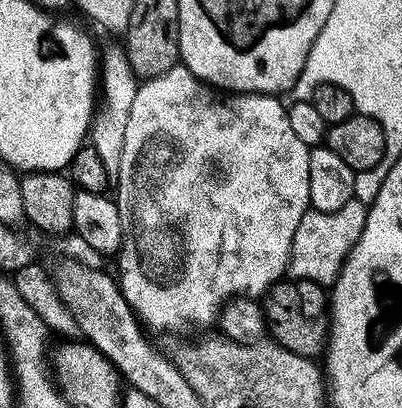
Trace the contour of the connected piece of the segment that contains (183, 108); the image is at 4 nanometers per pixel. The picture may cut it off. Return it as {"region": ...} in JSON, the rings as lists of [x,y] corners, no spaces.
{"region":[[[176,66],[163,73],[160,76],[151,79],[144,79],[138,85],[136,97],[133,101],[132,109],[129,113],[129,122],[126,123],[124,146],[121,149],[121,160],[117,181],[119,185],[114,185],[113,199],[119,208],[120,226],[122,230],[122,247],[117,253],[119,260],[119,272],[117,271],[117,279],[119,288],[123,291],[123,297],[128,306],[135,312],[139,318],[140,325],[144,329],[152,328],[155,332],[179,332],[182,328],[187,328],[190,324],[212,324],[216,323],[217,317],[223,311],[223,305],[232,298],[259,298],[266,294],[273,285],[284,279],[287,272],[287,263],[291,260],[291,247],[293,246],[293,234],[297,234],[297,225],[300,224],[301,218],[309,211],[311,199],[309,198],[309,145],[301,142],[301,138],[297,138],[296,132],[289,126],[289,118],[287,117],[287,108],[282,104],[279,96],[261,96],[258,94],[224,94],[222,91],[216,90],[209,84],[198,80],[188,68]]]}

